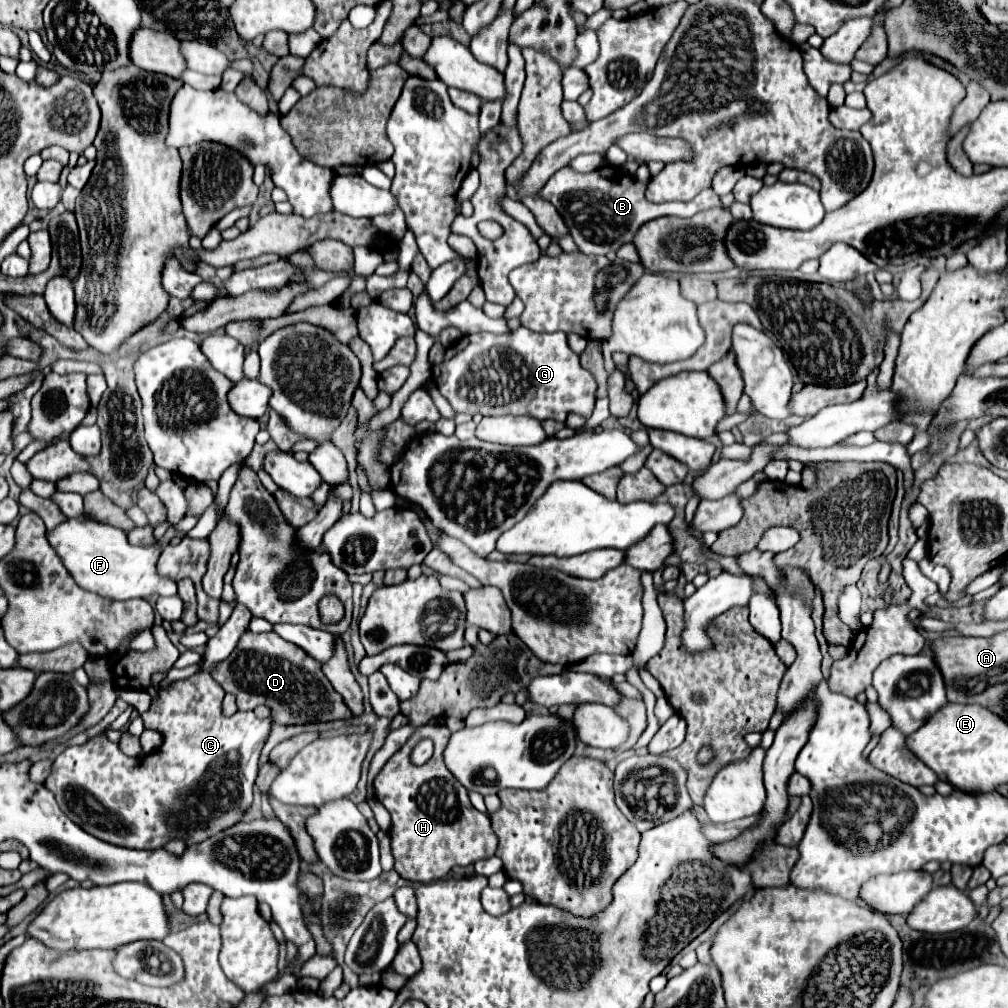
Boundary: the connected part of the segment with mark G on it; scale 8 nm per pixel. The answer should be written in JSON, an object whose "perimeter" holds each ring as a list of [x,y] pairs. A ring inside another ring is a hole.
{"perimeter":[[[524,326],[508,336],[482,332],[460,338],[446,350],[444,360],[432,368],[432,376],[440,394],[456,412],[528,414],[536,420],[554,418],[558,422],[566,422],[568,414],[590,418],[598,388],[594,376],[580,366],[578,354],[570,350],[564,332],[536,334]],[[492,348],[502,348],[502,360],[478,360],[488,356]]]}

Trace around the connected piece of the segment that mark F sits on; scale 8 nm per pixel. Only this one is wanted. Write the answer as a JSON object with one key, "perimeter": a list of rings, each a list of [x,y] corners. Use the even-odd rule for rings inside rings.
{"perimeter":[[[78,516],[58,524],[52,532],[46,532],[46,536],[48,542],[52,542],[56,554],[60,554],[62,564],[68,568],[76,584],[84,590],[108,596],[110,600],[130,600],[152,594],[174,596],[178,590],[176,582],[160,578],[156,572],[158,544],[148,548],[132,546],[120,528],[96,522],[88,516]]]}

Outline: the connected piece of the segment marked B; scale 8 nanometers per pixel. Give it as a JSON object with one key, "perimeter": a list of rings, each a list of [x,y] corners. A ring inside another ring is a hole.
{"perimeter":[[[602,166],[594,172],[582,174],[572,168],[560,168],[552,178],[546,182],[546,186],[540,190],[540,196],[550,200],[562,220],[566,222],[572,240],[584,254],[608,254],[616,252],[622,244],[632,242],[638,228],[654,218],[662,216],[680,216],[690,218],[702,210],[722,206],[720,198],[712,188],[706,188],[690,202],[664,202],[654,204],[648,202],[644,196],[646,184],[638,182],[636,178],[630,180],[630,174],[616,166]]]}

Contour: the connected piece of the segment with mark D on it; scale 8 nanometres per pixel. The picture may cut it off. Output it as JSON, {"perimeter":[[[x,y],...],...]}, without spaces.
{"perimeter":[[[244,632],[236,650],[216,664],[210,674],[226,692],[236,696],[240,710],[254,710],[260,704],[268,706],[274,724],[318,724],[352,718],[342,696],[324,676],[322,664],[302,648],[296,648],[296,644],[280,638],[276,632]]]}

